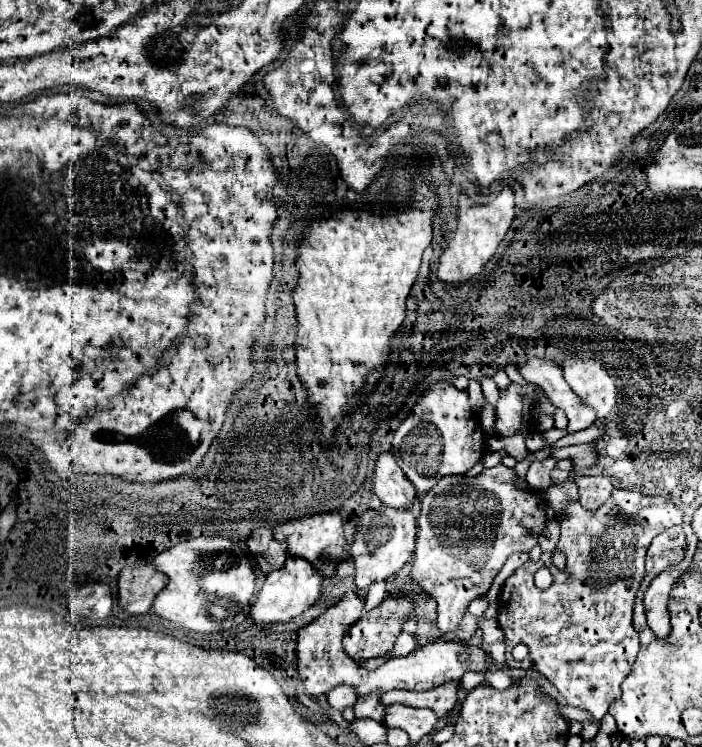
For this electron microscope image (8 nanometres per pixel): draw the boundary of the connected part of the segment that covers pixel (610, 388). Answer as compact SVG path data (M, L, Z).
M568 357L562 365L564 379L570 389L582 397L582 401L596 411L598 417L604 417L612 411L618 399L616 379L594 359Z

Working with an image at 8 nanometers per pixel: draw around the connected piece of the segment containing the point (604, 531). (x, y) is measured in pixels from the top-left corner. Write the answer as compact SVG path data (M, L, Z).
M616 489L612 491L610 499L594 511L584 509L578 501L568 501L558 515L558 525L560 541L556 549L566 553L566 569L552 569L552 587L540 591L534 585L532 575L544 563L526 561L524 565L520 565L516 573L504 583L498 595L498 625L506 633L506 657L510 667L516 667L516 661L512 659L512 649L518 643L528 645L530 653L518 665L542 673L560 691L568 705L588 711L594 719L602 719L610 703L620 697L620 685L628 677L632 663L638 655L638 637L632 627L632 611L636 591L644 579L646 549L650 547L652 539L662 531L674 525L686 527L684 515L666 497L650 497L636 491Z

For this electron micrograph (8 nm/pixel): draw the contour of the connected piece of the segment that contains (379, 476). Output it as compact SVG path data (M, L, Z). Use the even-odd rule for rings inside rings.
M380 453L376 461L376 471L372 477L374 493L386 507L406 509L416 497L414 485L406 479L396 457L392 453Z

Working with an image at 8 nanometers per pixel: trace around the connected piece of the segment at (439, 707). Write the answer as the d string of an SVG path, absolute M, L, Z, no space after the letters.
M452 681L448 685L440 685L440 689L430 691L386 691L380 703L408 703L412 707L428 707L436 713L438 719L444 719L456 703L456 687L458 683Z

